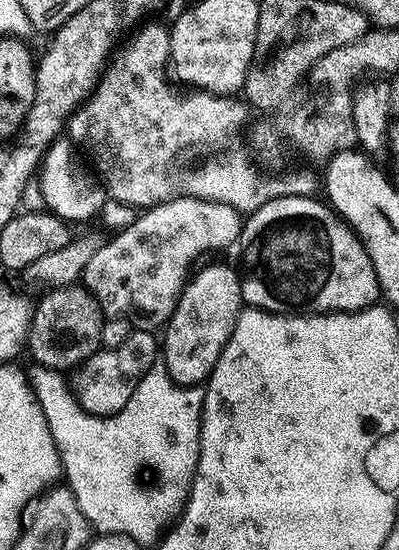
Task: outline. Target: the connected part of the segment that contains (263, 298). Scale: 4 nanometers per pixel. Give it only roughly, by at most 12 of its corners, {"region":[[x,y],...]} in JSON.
{"region":[[272,197],[248,214],[241,299],[268,313],[378,304],[336,209]]}

